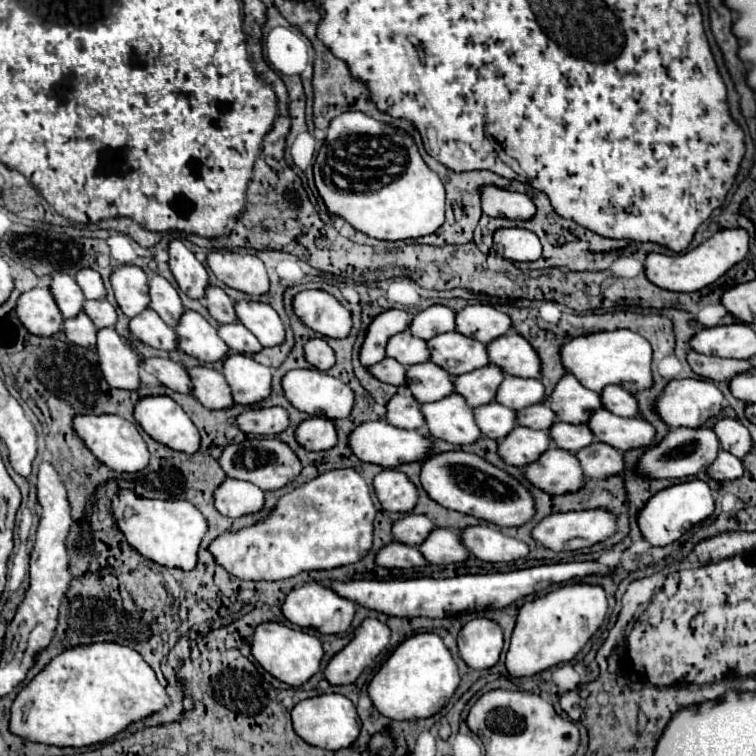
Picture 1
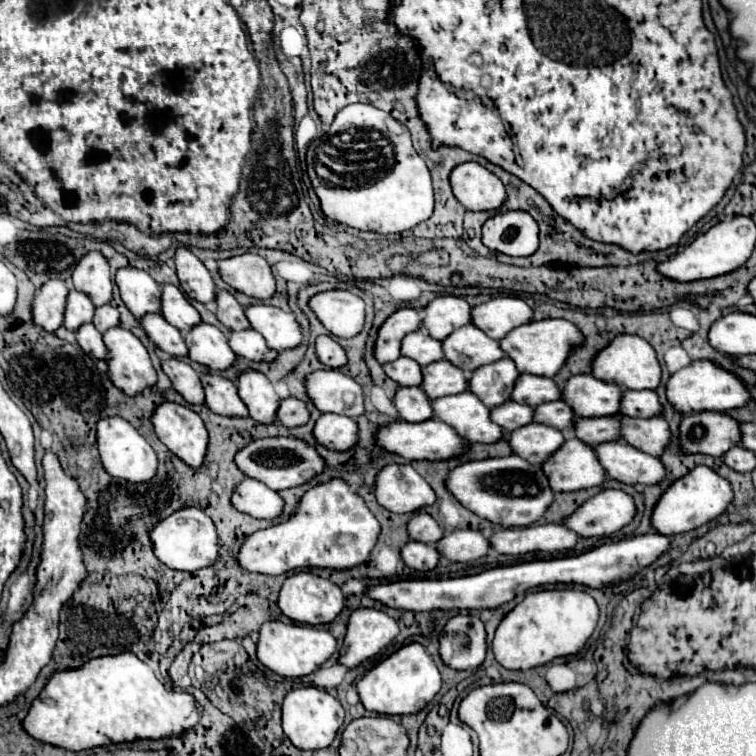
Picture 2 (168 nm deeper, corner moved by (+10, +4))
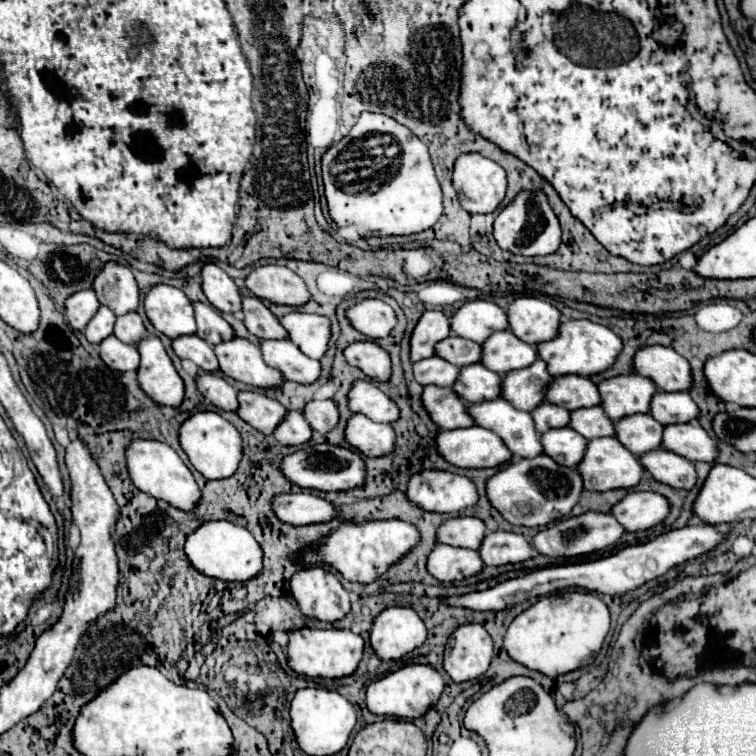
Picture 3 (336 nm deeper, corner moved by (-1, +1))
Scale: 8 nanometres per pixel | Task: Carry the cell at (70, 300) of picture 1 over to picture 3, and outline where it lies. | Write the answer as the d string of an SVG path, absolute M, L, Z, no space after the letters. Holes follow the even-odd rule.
M102 306L102 308L96 312L96 316L88 322L86 330L84 330L88 342L94 344L94 346L98 346L104 338L112 336L112 334L114 334L114 322L116 322L114 312L112 312L110 308Z

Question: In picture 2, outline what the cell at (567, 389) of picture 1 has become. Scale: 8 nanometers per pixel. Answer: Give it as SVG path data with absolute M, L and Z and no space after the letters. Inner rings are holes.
M577 375L569 377L561 387L561 401L565 401L577 417L607 417L619 409L621 387L597 381L593 375Z

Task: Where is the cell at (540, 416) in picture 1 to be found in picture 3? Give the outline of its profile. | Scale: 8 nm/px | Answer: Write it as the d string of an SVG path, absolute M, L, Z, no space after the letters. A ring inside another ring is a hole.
M592 406L592 408L580 408L572 412L570 428L580 432L584 438L594 440L600 436L614 436L614 422L606 416L602 406Z

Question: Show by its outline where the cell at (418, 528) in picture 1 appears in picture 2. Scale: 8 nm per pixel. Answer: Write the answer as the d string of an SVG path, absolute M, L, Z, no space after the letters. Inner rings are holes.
M415 513L413 519L407 523L407 533L413 541L421 541L427 545L437 543L443 535L441 527L429 513Z

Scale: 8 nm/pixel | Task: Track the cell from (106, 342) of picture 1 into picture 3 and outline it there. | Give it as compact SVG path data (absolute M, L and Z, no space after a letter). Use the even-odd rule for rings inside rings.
M148 336L144 340L140 340L138 344L138 352L140 352L140 368L138 368L138 382L142 386L142 390L160 406L172 406L178 408L184 400L184 380L180 378L180 374L176 372L170 356L166 354L162 342L158 336Z

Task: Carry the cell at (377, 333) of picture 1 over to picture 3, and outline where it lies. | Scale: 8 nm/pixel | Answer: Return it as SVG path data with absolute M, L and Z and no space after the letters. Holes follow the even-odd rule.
M426 310L412 332L412 340L410 340L412 362L436 356L436 344L448 338L450 332L452 332L450 320L444 312Z

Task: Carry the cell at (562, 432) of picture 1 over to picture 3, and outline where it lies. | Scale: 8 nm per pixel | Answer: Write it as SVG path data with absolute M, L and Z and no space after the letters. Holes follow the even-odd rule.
M652 414L626 416L616 422L616 438L636 456L652 452L662 446L664 426Z

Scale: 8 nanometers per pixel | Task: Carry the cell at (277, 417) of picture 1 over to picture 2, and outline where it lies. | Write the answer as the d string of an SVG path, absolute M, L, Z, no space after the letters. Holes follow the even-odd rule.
M283 399L279 409L277 409L277 423L281 423L283 427L297 427L307 423L309 419L309 411L305 409L305 403L299 399Z

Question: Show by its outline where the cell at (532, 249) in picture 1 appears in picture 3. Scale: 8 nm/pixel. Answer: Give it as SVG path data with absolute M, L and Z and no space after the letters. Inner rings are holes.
M540 190L518 192L514 200L506 208L502 208L502 212L494 220L494 238L498 246L520 256L544 256L556 252L560 246L560 234L560 222L552 212L548 198Z

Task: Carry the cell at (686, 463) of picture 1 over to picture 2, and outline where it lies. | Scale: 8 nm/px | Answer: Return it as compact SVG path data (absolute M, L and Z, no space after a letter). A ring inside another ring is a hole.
M701 411L681 419L679 425L679 449L683 455L711 455L721 457L733 445L739 443L737 421L723 413Z

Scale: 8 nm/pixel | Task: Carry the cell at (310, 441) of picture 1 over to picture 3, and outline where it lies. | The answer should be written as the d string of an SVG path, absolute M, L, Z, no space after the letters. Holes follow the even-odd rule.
M354 414L346 426L346 440L366 456L386 456L394 450L396 432L390 424L378 424L364 414Z

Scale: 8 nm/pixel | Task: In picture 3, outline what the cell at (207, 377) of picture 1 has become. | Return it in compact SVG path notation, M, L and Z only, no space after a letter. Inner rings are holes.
M240 392L238 402L238 416L266 436L274 434L276 424L280 424L280 420L284 420L288 412L280 402L270 400L268 396L258 392Z

